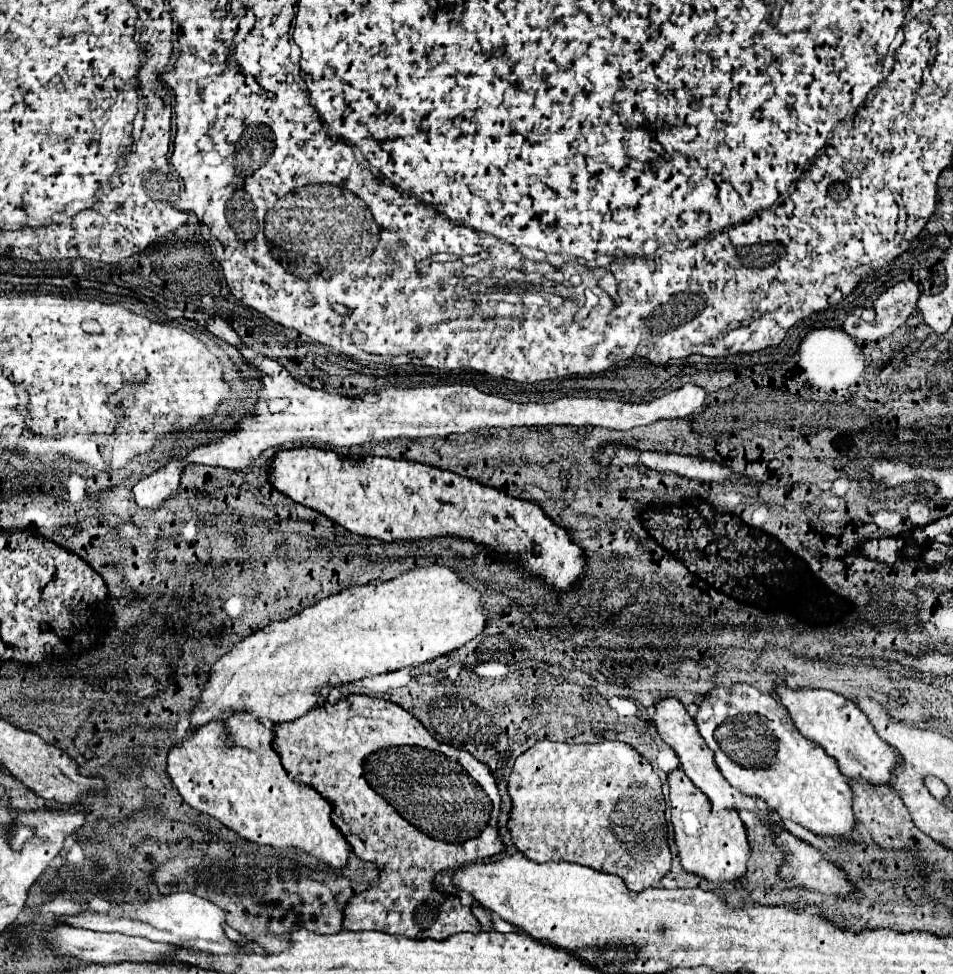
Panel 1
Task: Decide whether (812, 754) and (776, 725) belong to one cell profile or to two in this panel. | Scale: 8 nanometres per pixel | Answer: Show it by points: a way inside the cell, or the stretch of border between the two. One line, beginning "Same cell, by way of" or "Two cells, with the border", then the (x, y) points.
Same cell, by way of (806, 759)

